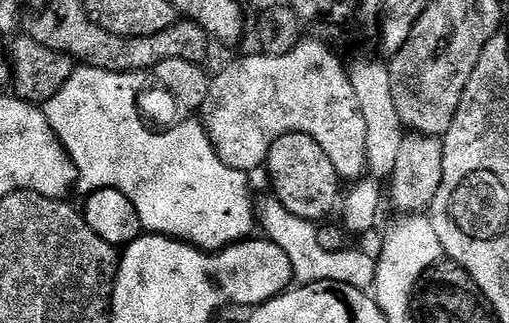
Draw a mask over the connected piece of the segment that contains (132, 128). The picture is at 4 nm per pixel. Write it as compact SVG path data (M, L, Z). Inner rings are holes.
M78 67L68 83L60 87L58 94L46 102L46 122L66 149L74 164L77 180L81 184L83 181L90 191L120 191L120 195L132 203L136 215L140 215L140 223L147 234L177 237L179 241L205 251L219 251L247 240L253 234L250 232L256 229L256 207L253 202L250 203L252 190L247 174L228 167L218 158L218 152L212 147L210 136L201 124L178 123L165 131L155 131L144 123L139 97L130 97L130 81L138 81L138 71L113 73Z

